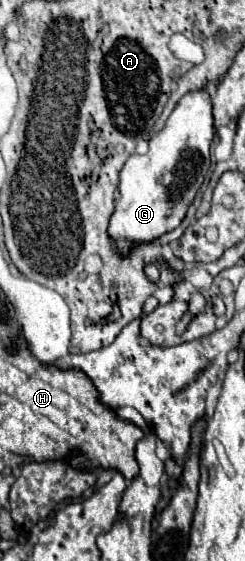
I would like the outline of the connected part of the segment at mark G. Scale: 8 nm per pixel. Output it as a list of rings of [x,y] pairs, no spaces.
[[[203,87],[197,91],[189,91],[179,99],[165,127],[149,139],[149,151],[145,155],[131,155],[127,159],[125,167],[121,169],[119,199],[115,201],[115,211],[109,223],[109,235],[113,237],[121,253],[127,253],[137,243],[147,243],[161,237],[163,233],[175,229],[183,221],[187,207],[193,203],[205,179],[205,173],[209,171],[209,147],[211,147],[213,135],[215,135],[213,103],[211,103],[211,95],[207,87]]]

